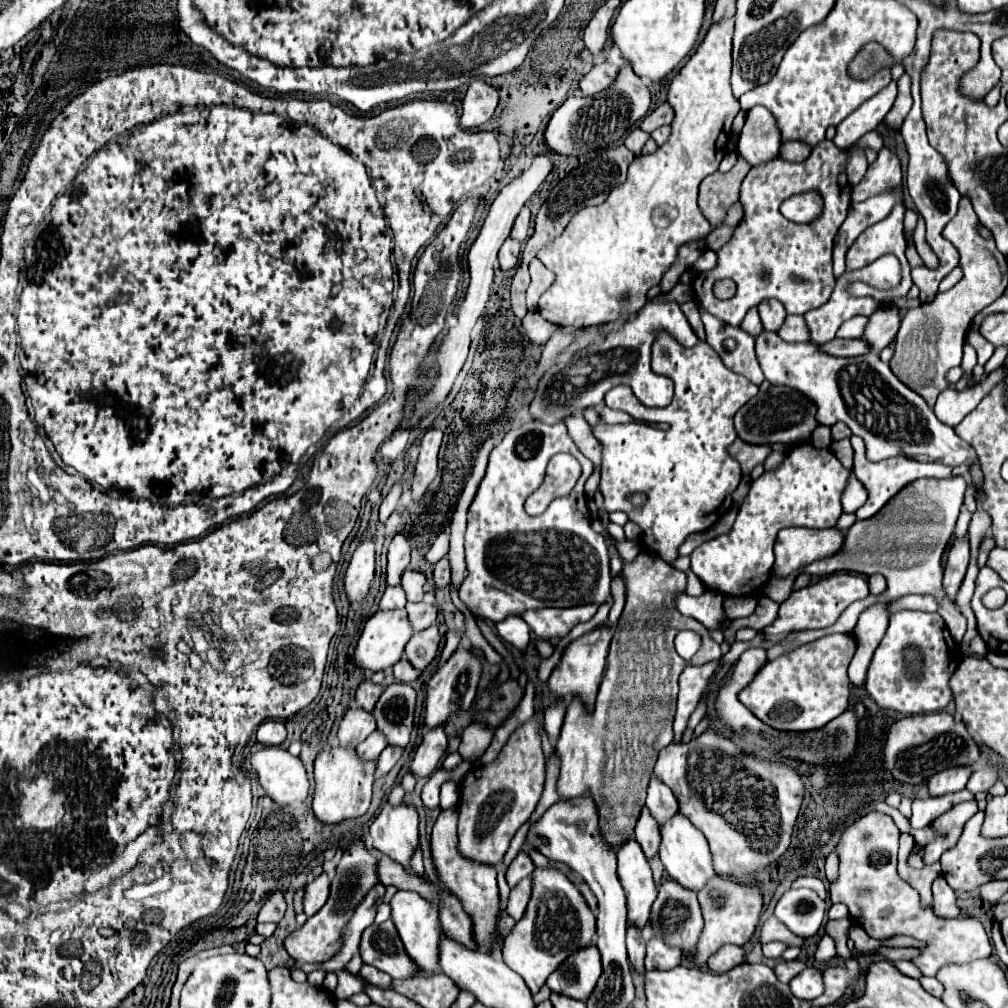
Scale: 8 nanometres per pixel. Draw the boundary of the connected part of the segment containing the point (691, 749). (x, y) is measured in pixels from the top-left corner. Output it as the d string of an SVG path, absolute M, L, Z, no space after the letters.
M706 729L690 743L670 743L664 747L664 751L658 755L654 775L672 789L680 805L678 811L704 833L710 845L714 871L718 875L730 875L738 881L758 879L760 867L770 865L790 847L792 829L804 799L804 783L800 775L782 761L768 761L756 755L746 755L718 731Z

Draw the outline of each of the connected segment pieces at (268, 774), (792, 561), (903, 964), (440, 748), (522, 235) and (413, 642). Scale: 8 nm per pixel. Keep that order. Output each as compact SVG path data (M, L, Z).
M264 747L252 757L252 767L258 773L266 795L280 807L302 803L308 797L308 777L300 757L290 755L280 747Z
M790 527L782 529L776 539L776 563L772 573L786 577L812 561L824 559L836 553L844 543L844 533L838 529L804 529Z
M896 961L894 965L896 965L904 975L908 975L908 977L914 977L914 979L920 979L920 977L922 977L920 969L918 969L914 963L910 963L910 961Z
M442 727L428 729L424 733L420 747L416 749L410 771L416 777L430 777L438 769L438 763L440 763L442 755L446 753L446 743L448 741L446 741L446 733L444 733Z
M524 207L524 209L520 211L520 215L516 217L516 223L514 223L514 229L512 229L510 237L512 237L514 241L524 243L524 241L526 241L526 231L528 231L528 225L530 225L530 209L528 209L528 207Z
M432 625L420 633L414 633L406 645L408 661L420 671L426 669L438 653L438 645L440 645L440 633L438 633L436 625Z

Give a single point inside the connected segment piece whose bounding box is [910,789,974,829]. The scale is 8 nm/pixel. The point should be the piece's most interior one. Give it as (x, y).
(924, 811)

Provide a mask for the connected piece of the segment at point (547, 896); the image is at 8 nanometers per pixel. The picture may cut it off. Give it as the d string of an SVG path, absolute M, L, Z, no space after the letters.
M534 869L532 873L532 897L528 901L524 917L514 925L510 933L504 935L502 957L504 963L516 971L536 995L546 983L548 975L568 957L568 953L578 951L596 943L596 917L588 909L584 897L576 885L558 869Z

